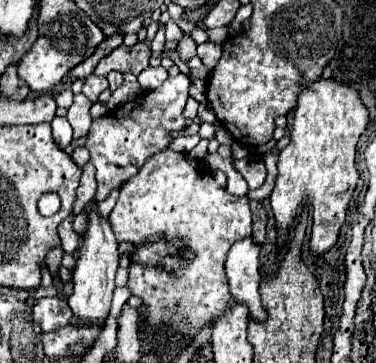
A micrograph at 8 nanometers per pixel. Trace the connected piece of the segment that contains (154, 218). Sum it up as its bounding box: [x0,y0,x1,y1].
[109,149,251,347]

